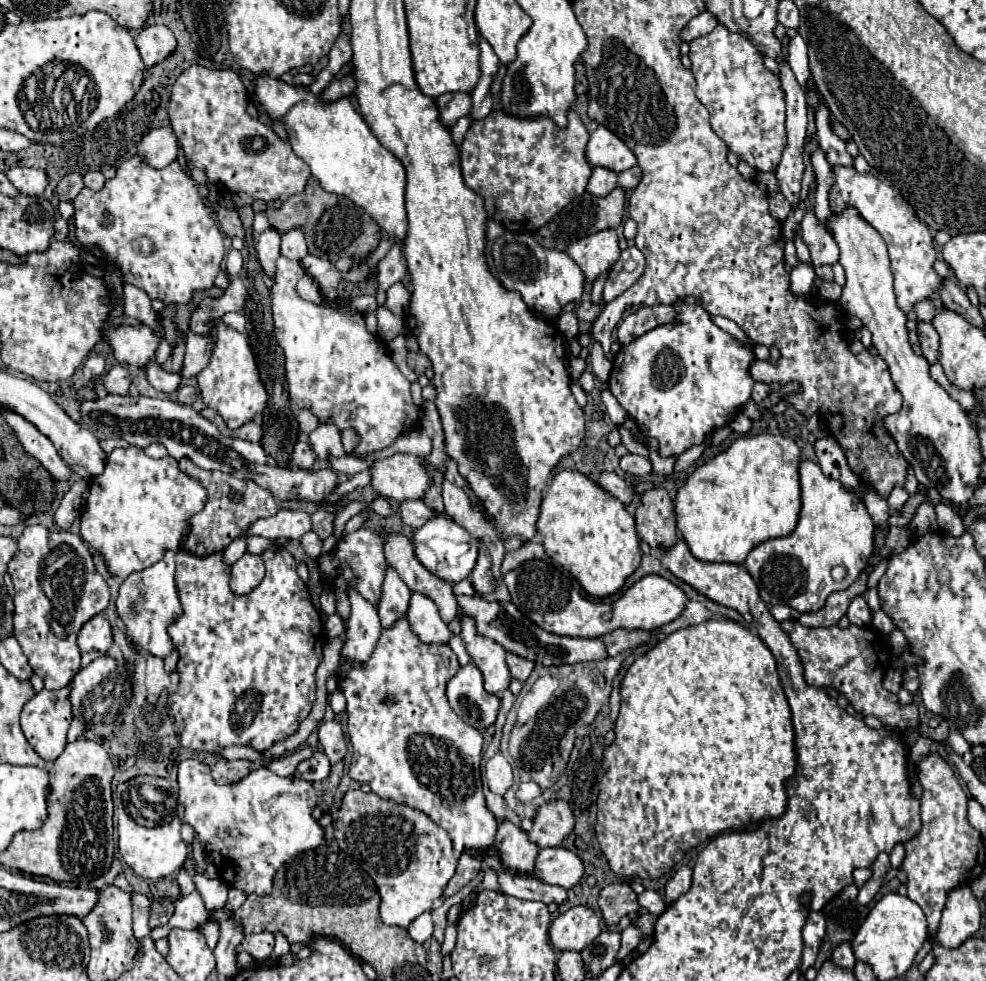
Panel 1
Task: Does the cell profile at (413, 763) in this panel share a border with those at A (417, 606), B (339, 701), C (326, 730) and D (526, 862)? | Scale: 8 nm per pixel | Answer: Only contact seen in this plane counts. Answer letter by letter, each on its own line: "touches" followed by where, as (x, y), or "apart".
A: touches (419, 638)
B: touches (345, 699)
C: touches (345, 732)
D: touches (501, 858)

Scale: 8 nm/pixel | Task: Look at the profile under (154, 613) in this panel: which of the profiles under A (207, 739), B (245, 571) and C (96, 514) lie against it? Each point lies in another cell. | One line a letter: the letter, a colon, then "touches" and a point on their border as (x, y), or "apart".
A: touches (179, 603)
B: apart
C: touches (150, 565)

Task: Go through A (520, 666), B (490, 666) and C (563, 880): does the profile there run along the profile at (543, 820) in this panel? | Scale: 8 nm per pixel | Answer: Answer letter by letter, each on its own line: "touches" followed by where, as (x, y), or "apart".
A: apart
B: apart
C: touches (549, 847)

